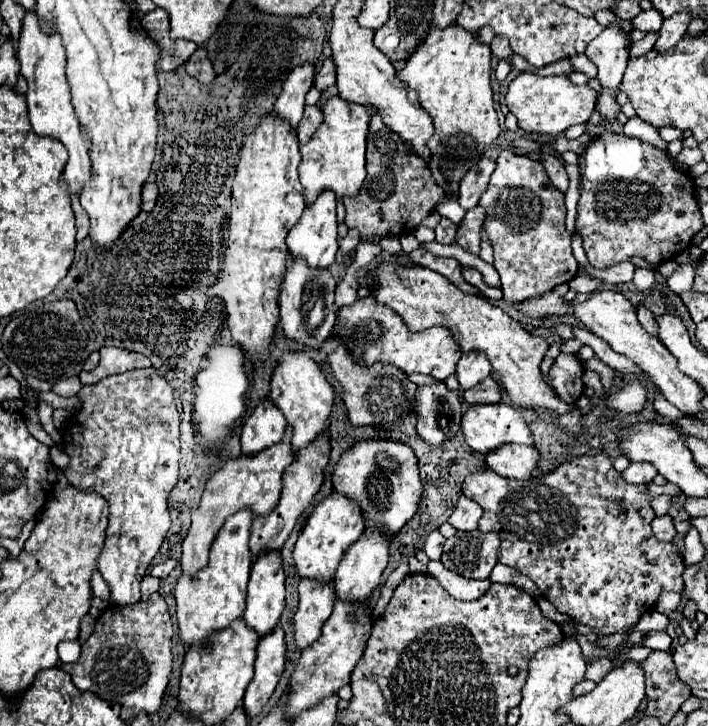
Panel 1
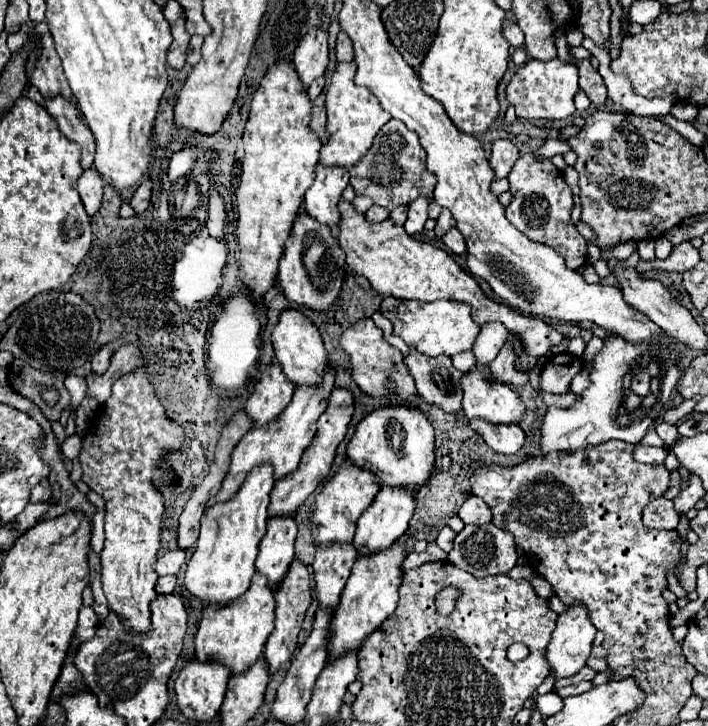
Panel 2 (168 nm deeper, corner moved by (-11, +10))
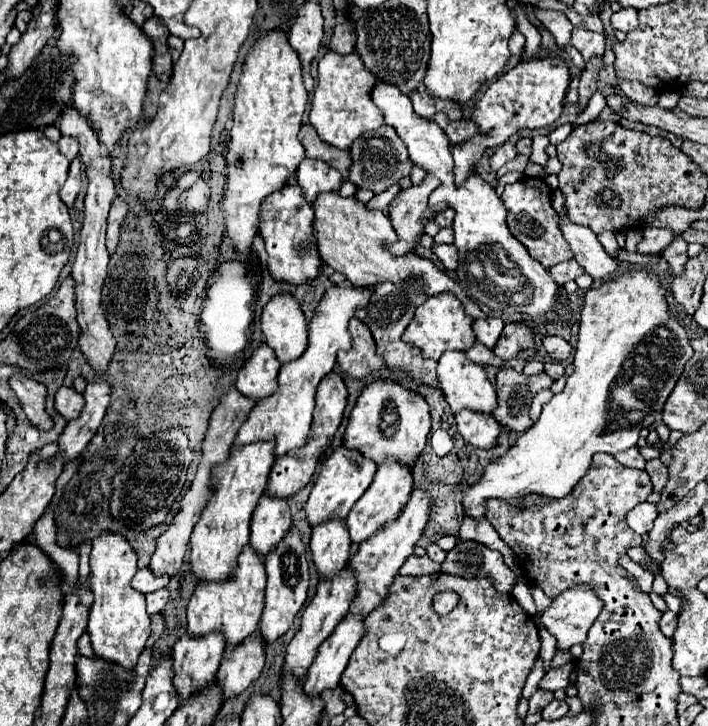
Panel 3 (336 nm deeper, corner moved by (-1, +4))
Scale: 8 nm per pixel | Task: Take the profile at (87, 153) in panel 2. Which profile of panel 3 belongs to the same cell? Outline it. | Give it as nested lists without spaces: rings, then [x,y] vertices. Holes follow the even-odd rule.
[[[62,137],[62,139],[58,141],[58,147],[60,147],[60,151],[66,155],[66,159],[68,159],[68,161],[72,161],[72,159],[76,159],[76,157],[78,157],[80,143],[78,143],[76,139],[72,139],[72,137]]]

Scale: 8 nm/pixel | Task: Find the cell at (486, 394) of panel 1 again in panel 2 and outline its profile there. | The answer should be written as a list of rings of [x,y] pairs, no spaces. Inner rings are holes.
[[[506,343],[498,357],[490,363],[490,373],[496,381],[500,383],[510,383],[510,385],[524,385],[528,381],[528,375],[518,373],[514,369],[514,347],[512,343]]]

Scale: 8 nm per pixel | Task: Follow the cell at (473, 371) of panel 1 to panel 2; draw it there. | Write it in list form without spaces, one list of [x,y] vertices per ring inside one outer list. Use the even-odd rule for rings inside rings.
[[[490,321],[488,325],[482,325],[482,331],[472,349],[478,365],[480,367],[488,365],[498,355],[506,339],[508,339],[508,329],[500,321]]]

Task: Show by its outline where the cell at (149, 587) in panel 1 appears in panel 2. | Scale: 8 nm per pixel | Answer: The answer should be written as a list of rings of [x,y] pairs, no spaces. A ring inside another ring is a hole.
[[[166,575],[166,577],[158,579],[156,593],[158,595],[170,595],[170,593],[174,593],[174,587],[176,587],[176,577],[174,575]]]

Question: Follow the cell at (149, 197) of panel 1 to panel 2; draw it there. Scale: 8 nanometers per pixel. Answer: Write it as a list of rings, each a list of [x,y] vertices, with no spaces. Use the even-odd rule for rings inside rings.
[[[146,179],[140,187],[136,187],[134,195],[130,197],[130,207],[134,207],[136,213],[146,211],[150,207],[150,195],[152,195],[152,181]]]

